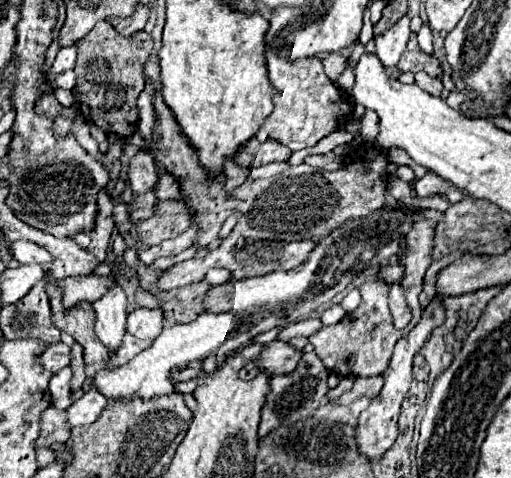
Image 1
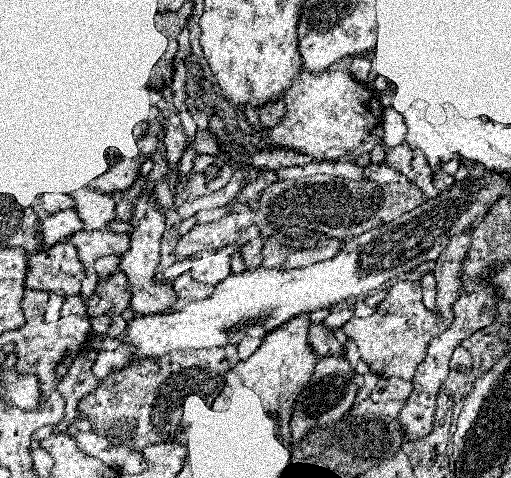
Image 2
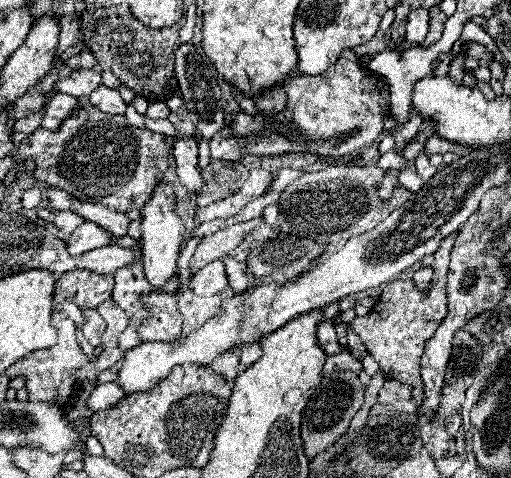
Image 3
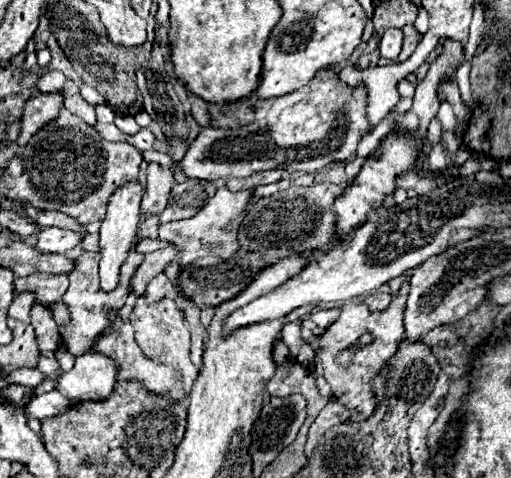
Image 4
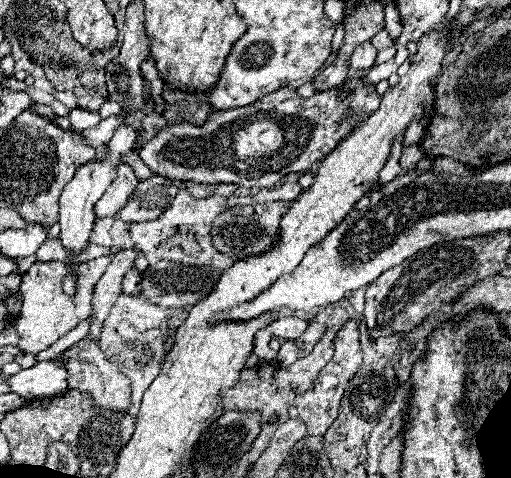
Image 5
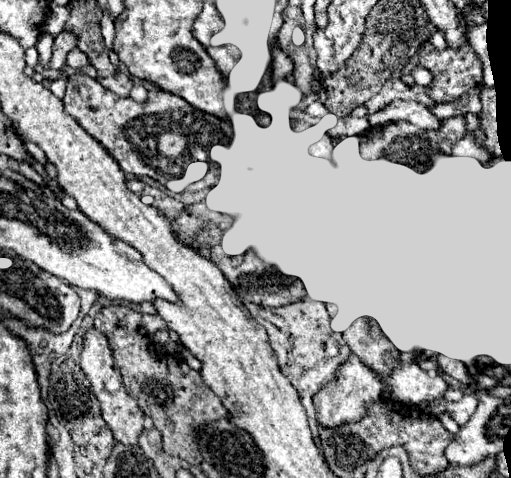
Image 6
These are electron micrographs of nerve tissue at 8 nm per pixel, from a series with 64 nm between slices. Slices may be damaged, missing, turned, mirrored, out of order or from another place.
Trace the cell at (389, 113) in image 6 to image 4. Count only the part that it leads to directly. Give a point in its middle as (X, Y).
(45, 108)

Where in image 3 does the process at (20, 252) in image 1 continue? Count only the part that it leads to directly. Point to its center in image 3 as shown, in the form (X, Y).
(66, 221)

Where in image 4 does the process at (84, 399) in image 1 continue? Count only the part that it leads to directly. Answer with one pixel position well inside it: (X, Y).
(52, 404)

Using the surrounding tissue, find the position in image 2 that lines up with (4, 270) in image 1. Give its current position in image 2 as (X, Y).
(33, 222)

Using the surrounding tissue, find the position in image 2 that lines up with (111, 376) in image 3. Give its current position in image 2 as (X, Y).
(105, 347)

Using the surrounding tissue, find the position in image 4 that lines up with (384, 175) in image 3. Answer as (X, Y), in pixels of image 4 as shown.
(351, 195)

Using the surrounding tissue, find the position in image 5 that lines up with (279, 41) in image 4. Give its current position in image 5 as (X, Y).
(242, 51)

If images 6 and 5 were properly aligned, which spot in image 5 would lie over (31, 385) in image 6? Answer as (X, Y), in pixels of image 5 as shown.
(410, 381)

